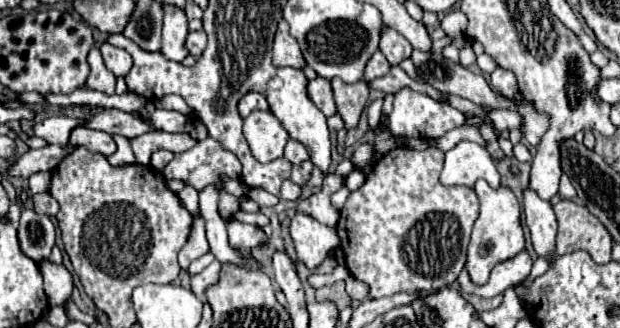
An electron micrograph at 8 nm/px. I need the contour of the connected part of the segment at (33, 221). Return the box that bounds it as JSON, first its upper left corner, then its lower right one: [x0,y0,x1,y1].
[17,209,55,263]

